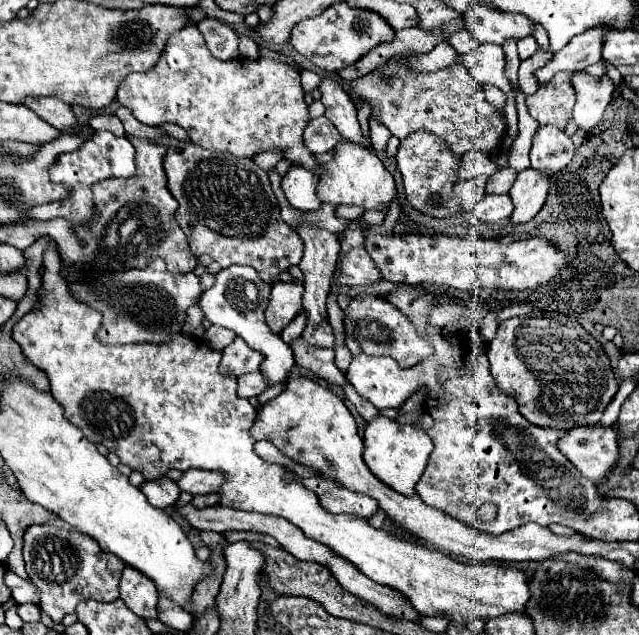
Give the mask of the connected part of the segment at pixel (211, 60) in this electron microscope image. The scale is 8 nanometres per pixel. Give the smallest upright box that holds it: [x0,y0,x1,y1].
[116,25,322,175]

